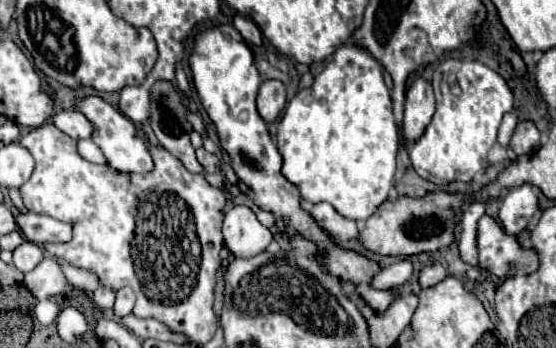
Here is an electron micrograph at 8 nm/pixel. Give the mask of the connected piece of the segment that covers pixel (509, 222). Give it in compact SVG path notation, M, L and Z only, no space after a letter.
M520 184L516 188L510 188L504 196L498 218L508 234L520 234L538 210L540 202L536 188L532 184Z

